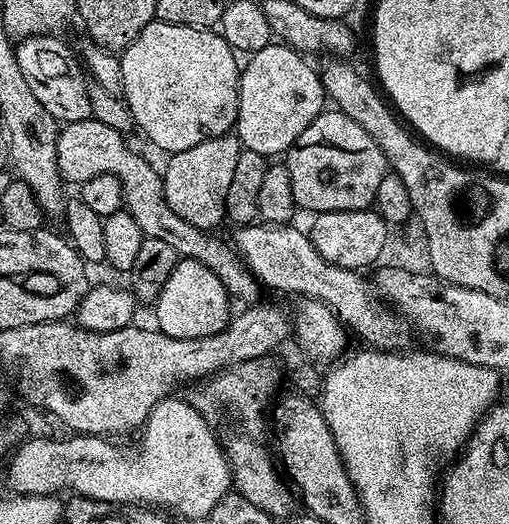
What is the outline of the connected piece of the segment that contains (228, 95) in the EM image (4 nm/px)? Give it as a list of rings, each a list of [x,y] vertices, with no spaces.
[[[155,20],[148,23],[144,32],[140,32],[140,36],[136,36],[136,40],[132,40],[132,44],[121,51],[120,57],[121,97],[130,109],[135,127],[146,133],[152,145],[175,154],[184,152],[184,148],[196,148],[196,144],[204,144],[204,140],[209,138],[231,133],[237,127],[240,62],[236,60],[236,51],[217,29]]]

